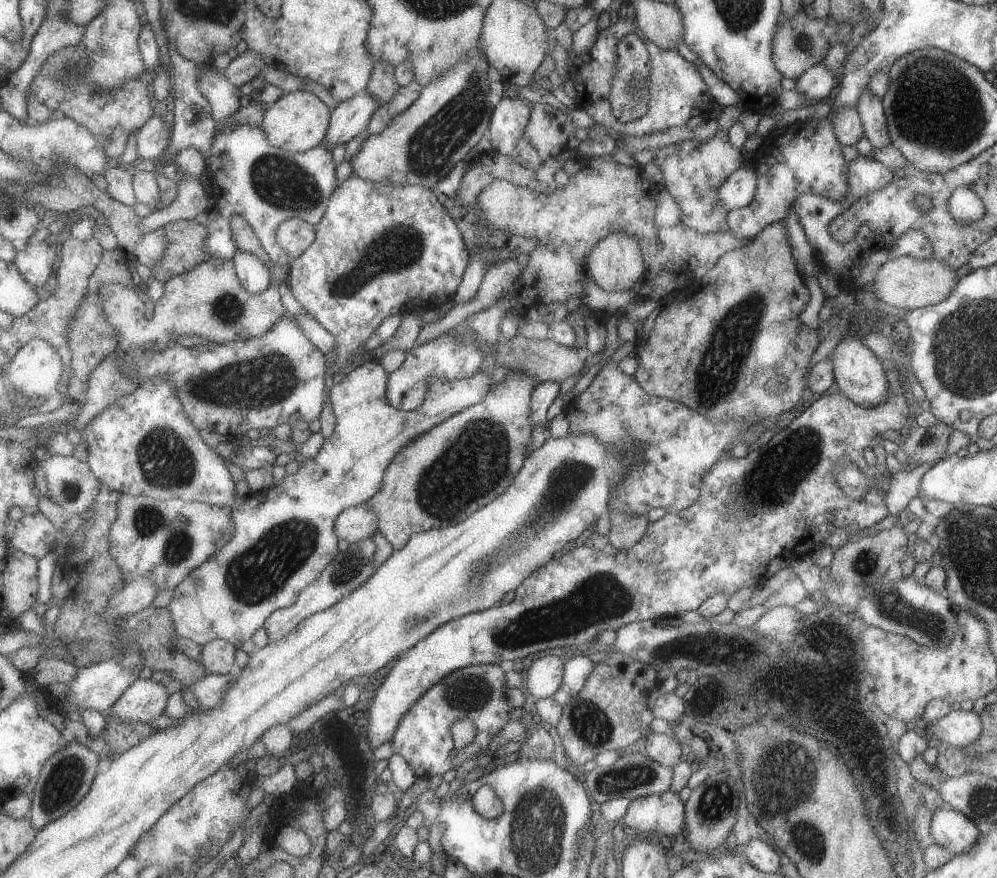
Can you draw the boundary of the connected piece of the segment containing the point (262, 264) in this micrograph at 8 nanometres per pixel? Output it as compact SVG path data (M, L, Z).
M239 249L233 259L240 280L250 293L261 294L275 281L272 266L255 253Z

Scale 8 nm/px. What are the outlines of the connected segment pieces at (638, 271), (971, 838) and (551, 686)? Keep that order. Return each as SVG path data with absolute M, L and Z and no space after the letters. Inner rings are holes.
M623 231L608 234L595 243L588 254L586 268L589 278L605 292L629 291L641 280L644 272L644 262L636 239Z
M944 805L932 814L930 836L936 845L958 855L968 851L980 837L979 828L964 814Z
M544 654L535 659L524 672L523 689L533 700L551 697L559 688L563 673L563 660L554 655Z

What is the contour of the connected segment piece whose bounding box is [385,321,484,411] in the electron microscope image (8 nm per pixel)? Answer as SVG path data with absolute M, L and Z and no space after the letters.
M463 321L453 332L439 335L425 344L415 345L408 350L401 366L387 374L385 398L388 405L400 411L412 411L423 403L429 378L452 381L467 378L479 370L484 356L474 342L477 339L475 336L476 334Z

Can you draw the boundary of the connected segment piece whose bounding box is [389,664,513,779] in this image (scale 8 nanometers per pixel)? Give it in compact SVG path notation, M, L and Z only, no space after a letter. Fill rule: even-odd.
M498 664L469 665L450 672L428 688L402 717L389 740L392 752L405 759L416 778L428 779L447 770L458 770L467 759L481 757L493 737L509 722L513 708L507 702L506 688L504 670ZM461 719L469 719L476 731L473 740L457 750L450 726Z

